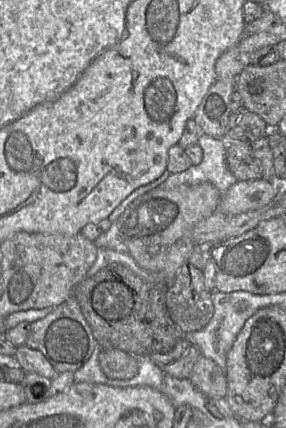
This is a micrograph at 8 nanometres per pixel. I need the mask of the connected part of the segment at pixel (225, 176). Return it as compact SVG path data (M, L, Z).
M206 134L198 139L197 144L202 148L203 158L197 165L191 165L188 169L170 174L159 185L160 188L173 189L180 185L196 185L204 182L213 184L221 195L227 191L237 178L229 170L226 162L226 140L214 138Z

